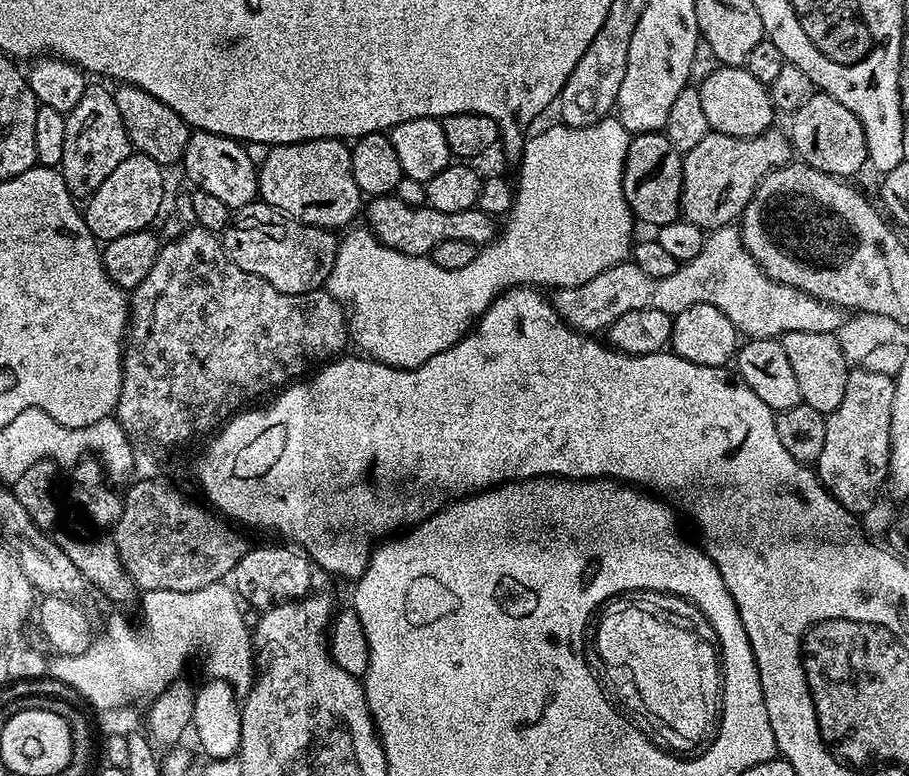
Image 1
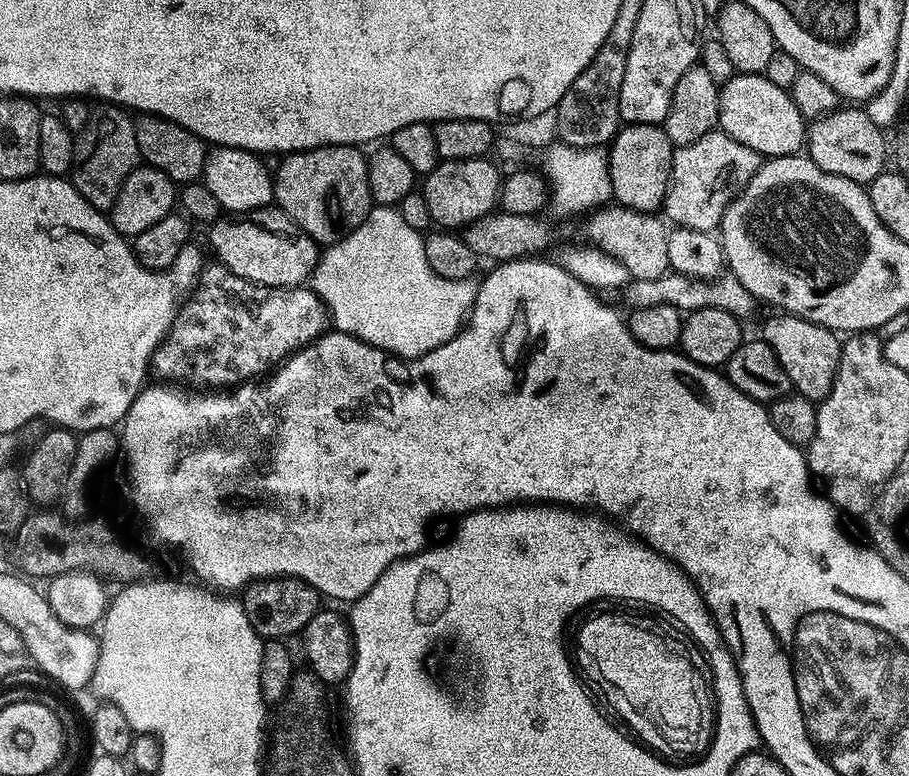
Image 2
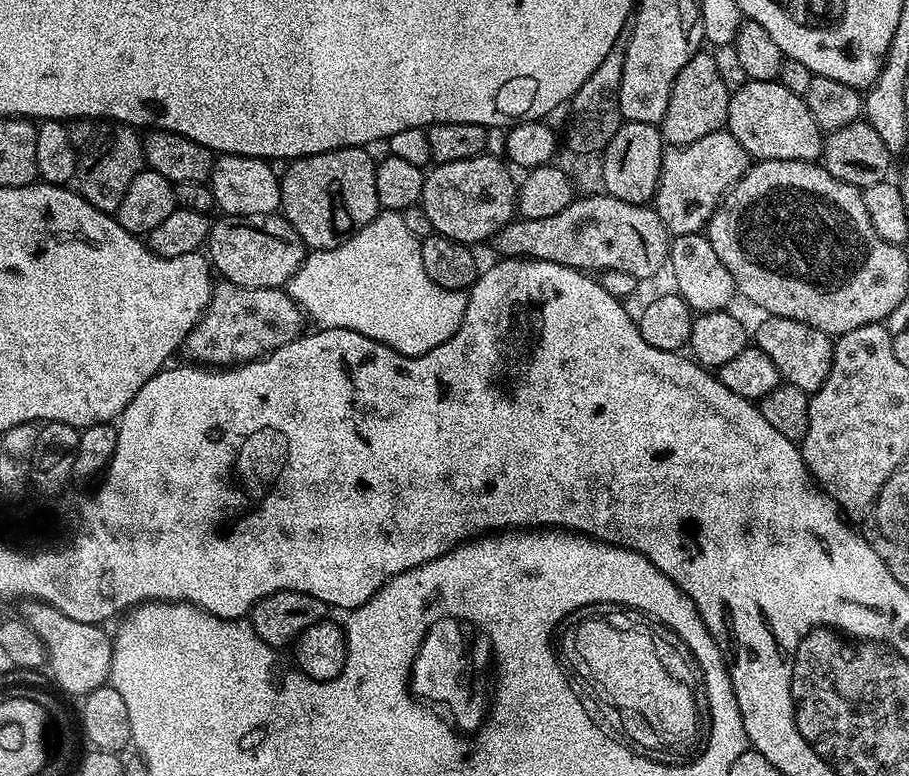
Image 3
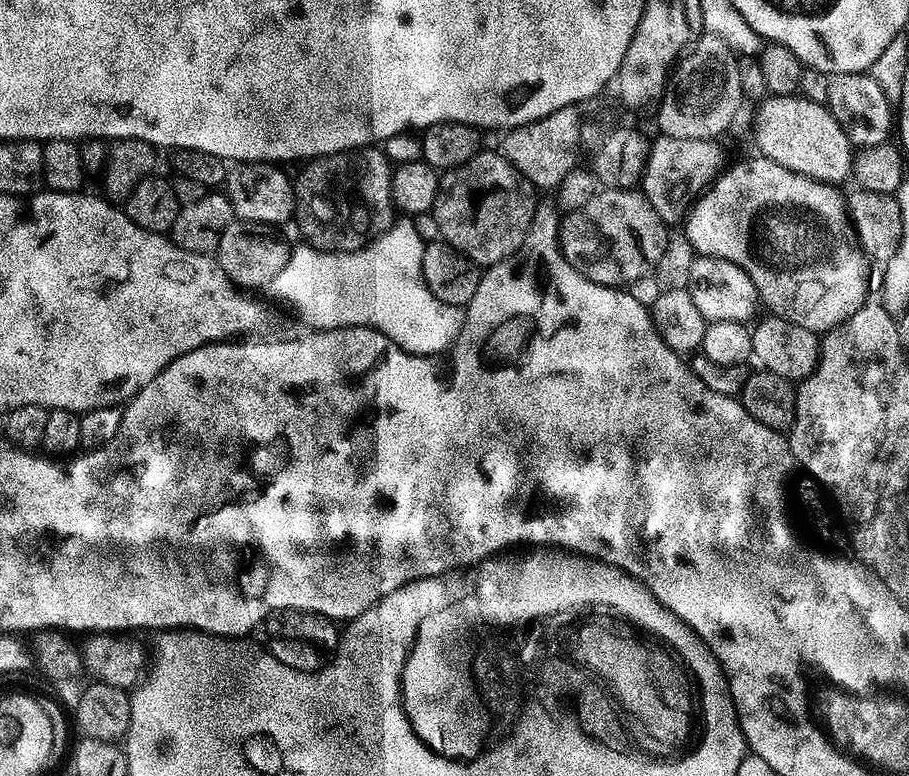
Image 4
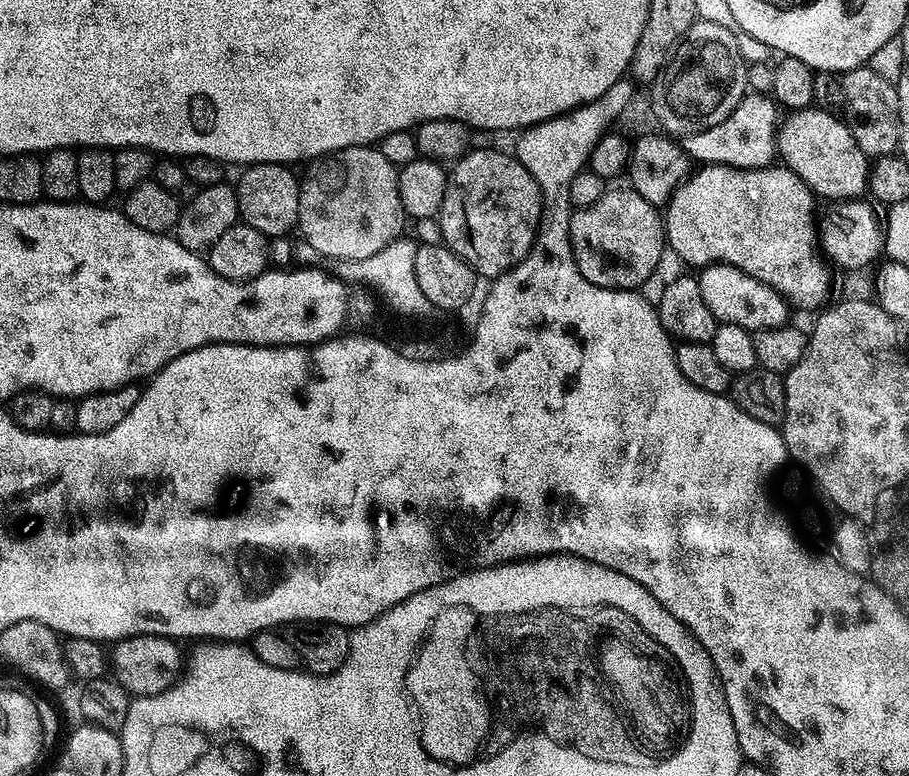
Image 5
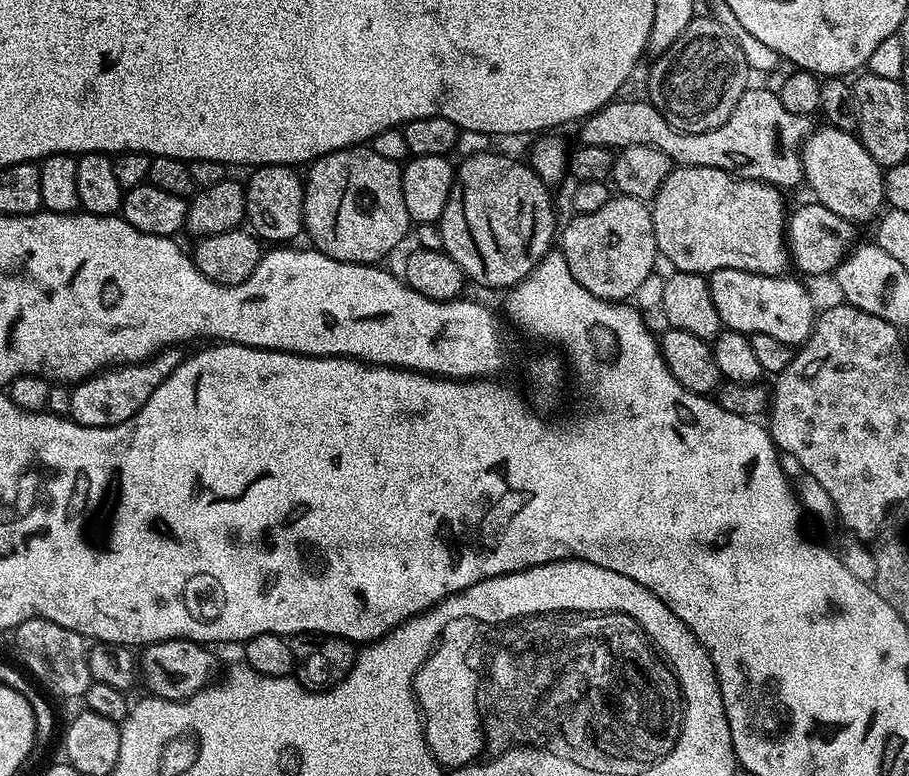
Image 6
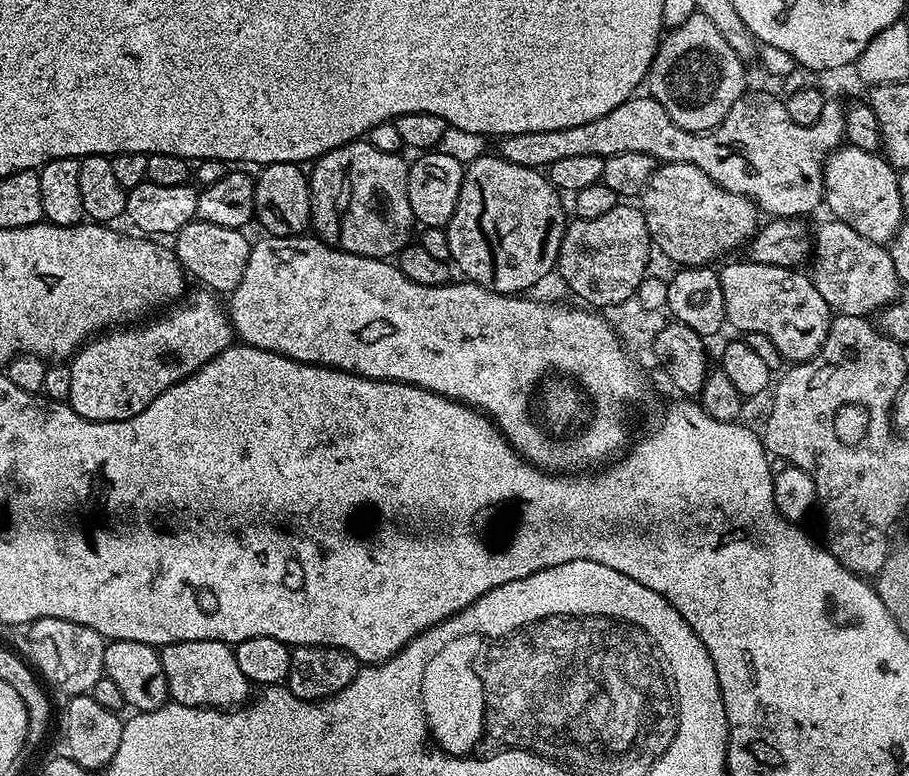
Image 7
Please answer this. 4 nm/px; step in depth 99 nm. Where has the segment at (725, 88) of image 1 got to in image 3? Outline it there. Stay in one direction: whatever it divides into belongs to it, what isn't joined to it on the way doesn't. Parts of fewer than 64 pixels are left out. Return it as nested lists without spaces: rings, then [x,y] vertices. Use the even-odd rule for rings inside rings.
[[[779,79],[748,80],[728,98],[727,131],[757,161],[821,159],[824,150],[822,129],[814,122],[814,114],[806,106],[803,96],[786,90]]]

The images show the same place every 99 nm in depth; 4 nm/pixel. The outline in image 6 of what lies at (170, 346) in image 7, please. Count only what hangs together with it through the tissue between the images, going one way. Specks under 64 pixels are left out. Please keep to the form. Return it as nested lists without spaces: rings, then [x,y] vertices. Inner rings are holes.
[[[179,347],[165,348],[156,353],[151,360],[142,360],[138,364],[122,364],[105,368],[81,380],[71,389],[70,410],[68,416],[76,424],[87,428],[113,428],[138,414],[142,406],[170,378],[170,374],[180,364],[182,353]]]

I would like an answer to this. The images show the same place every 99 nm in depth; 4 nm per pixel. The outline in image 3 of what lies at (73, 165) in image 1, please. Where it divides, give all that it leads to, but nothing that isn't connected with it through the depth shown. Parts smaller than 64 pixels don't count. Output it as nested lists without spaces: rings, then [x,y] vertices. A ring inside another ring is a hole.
[[[104,122],[97,127],[94,142],[79,153],[74,188],[90,206],[114,214],[118,206],[122,206],[122,198],[126,198],[130,182],[134,182],[134,178],[145,168],[141,133],[127,124]]]

